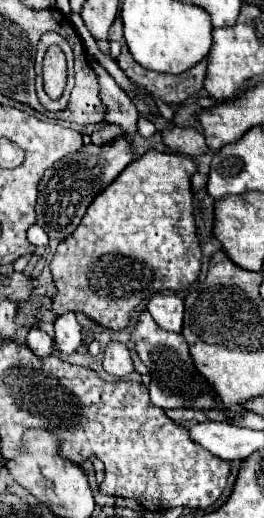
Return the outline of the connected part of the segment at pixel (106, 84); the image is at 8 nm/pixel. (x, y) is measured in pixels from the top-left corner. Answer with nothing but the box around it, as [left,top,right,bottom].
[90,58,138,140]

